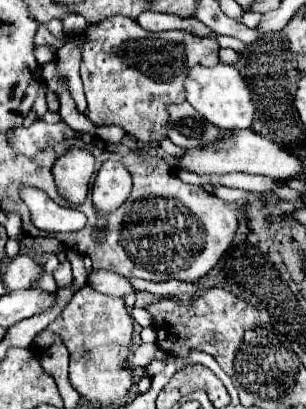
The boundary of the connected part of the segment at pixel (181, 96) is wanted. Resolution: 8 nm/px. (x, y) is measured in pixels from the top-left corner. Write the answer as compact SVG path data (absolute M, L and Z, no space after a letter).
M112 16L100 24L86 28L90 44L84 48L86 66L86 100L88 118L96 126L116 124L142 142L160 142L166 138L166 122L170 112L166 106L186 100L184 80L196 66L218 64L218 40L194 38L186 32L148 32L136 20Z

